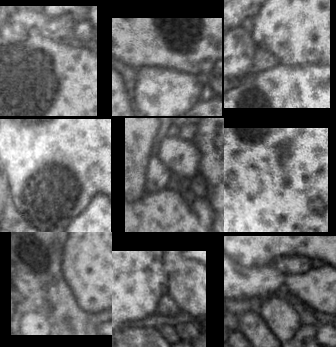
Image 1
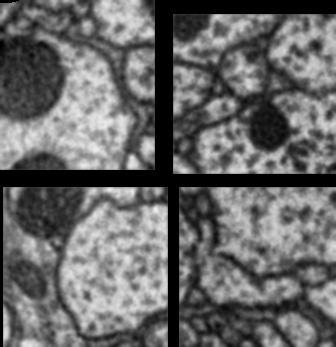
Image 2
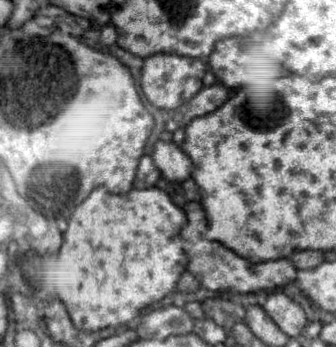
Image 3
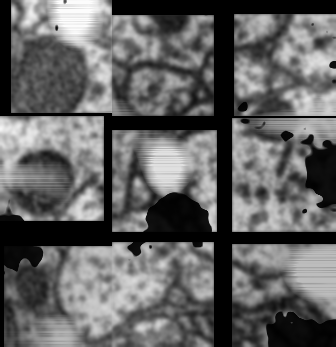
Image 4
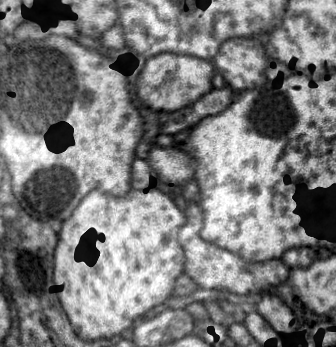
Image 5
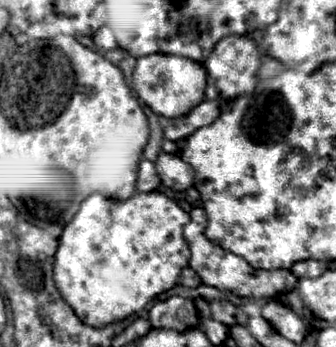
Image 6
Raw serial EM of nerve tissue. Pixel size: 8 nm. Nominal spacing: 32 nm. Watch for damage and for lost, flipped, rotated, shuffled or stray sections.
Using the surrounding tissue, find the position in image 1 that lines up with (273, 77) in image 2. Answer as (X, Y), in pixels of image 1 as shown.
(260, 56)

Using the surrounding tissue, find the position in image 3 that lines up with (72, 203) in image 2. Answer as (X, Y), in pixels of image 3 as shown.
(74, 187)

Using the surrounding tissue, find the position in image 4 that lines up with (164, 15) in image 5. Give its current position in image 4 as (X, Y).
(145, 27)

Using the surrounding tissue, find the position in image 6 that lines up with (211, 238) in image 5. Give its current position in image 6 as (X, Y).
(217, 238)

